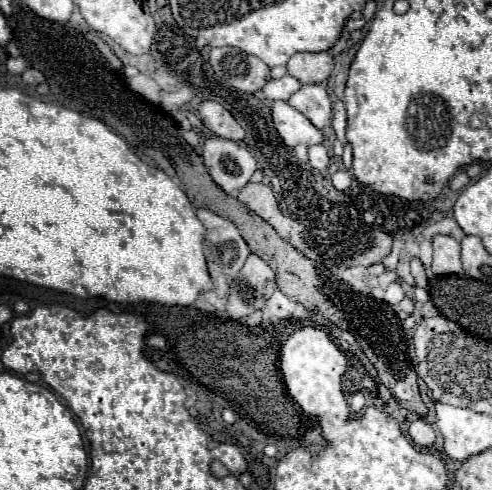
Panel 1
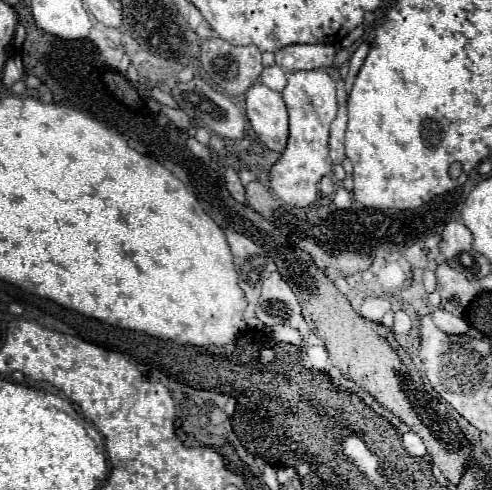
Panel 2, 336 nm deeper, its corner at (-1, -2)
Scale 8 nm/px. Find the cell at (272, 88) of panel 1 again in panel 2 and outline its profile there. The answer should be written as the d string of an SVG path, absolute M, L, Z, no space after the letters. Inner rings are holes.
M278 65L266 67L266 69L262 71L260 79L262 79L264 85L268 85L268 87L274 89L274 91L282 91L282 89L286 87L286 75L284 75L284 71L282 71Z

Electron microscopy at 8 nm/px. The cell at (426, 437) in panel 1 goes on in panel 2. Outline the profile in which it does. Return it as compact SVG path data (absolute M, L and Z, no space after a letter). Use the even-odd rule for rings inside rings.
M408 431L408 433L402 435L402 445L404 445L404 449L410 455L416 455L416 457L422 457L426 453L426 447L424 447L422 439L416 433L412 433L412 431Z

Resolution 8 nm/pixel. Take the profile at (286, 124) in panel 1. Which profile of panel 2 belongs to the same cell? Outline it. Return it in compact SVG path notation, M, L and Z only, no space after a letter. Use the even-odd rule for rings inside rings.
M260 81L254 83L246 91L246 115L260 141L268 149L282 153L288 139L288 113L282 95Z

